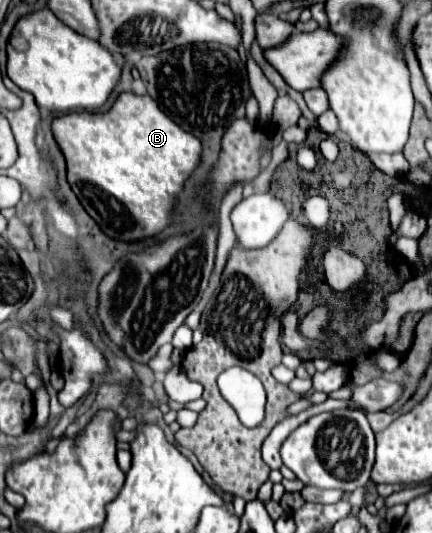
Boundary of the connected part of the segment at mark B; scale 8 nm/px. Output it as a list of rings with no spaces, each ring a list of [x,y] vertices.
[[[120,92],[104,112],[70,112],[52,120],[52,134],[64,160],[72,192],[104,234],[134,242],[168,224],[174,196],[198,166],[202,146],[176,126],[148,94]]]

